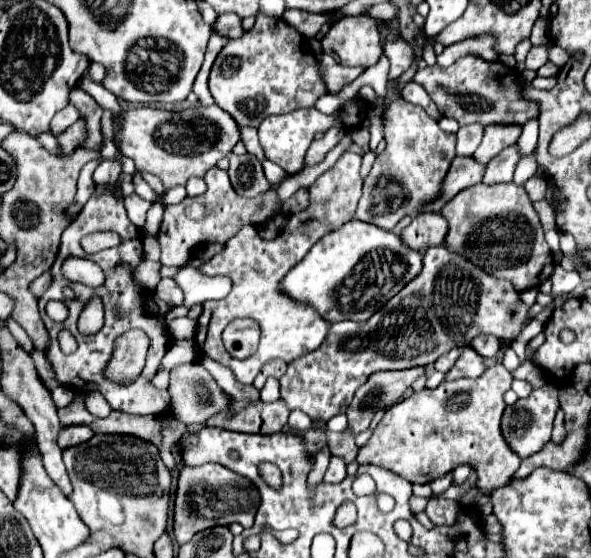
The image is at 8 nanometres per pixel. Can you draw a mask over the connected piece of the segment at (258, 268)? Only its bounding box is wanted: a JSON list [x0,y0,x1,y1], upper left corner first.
[194,151,362,384]

